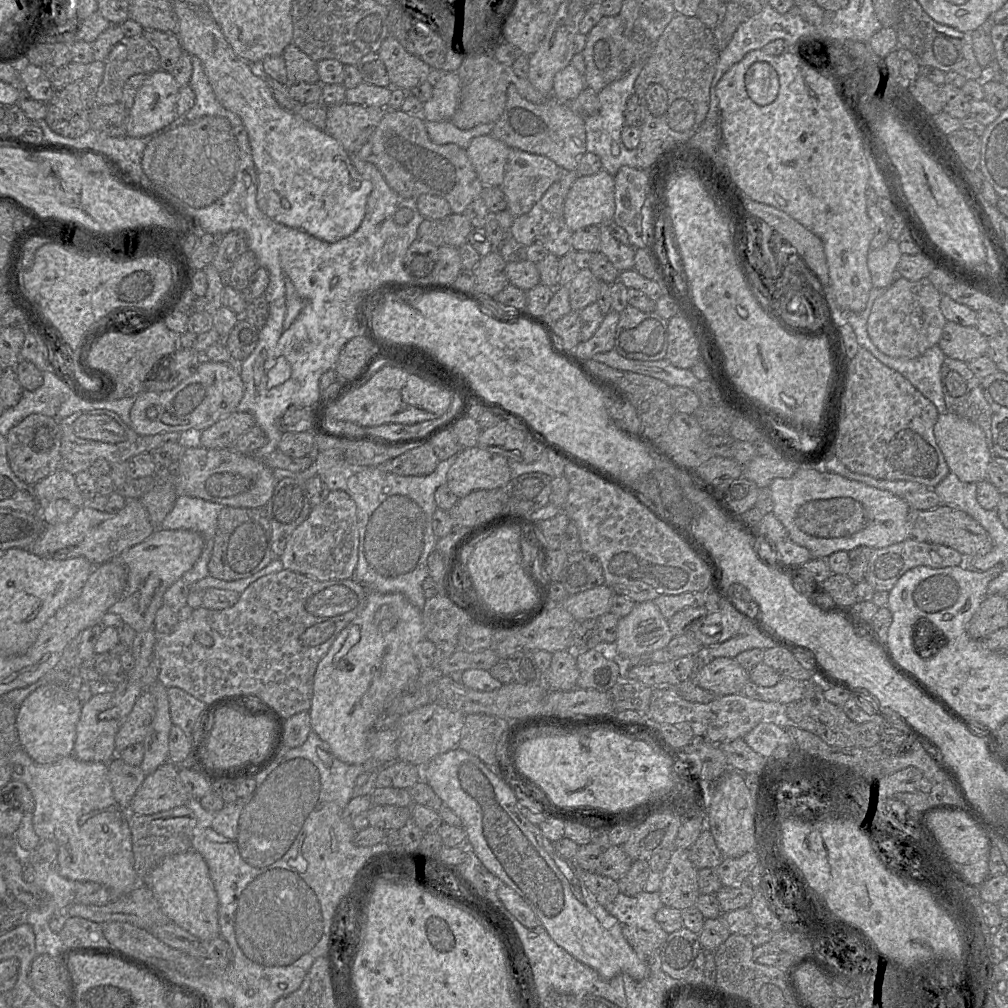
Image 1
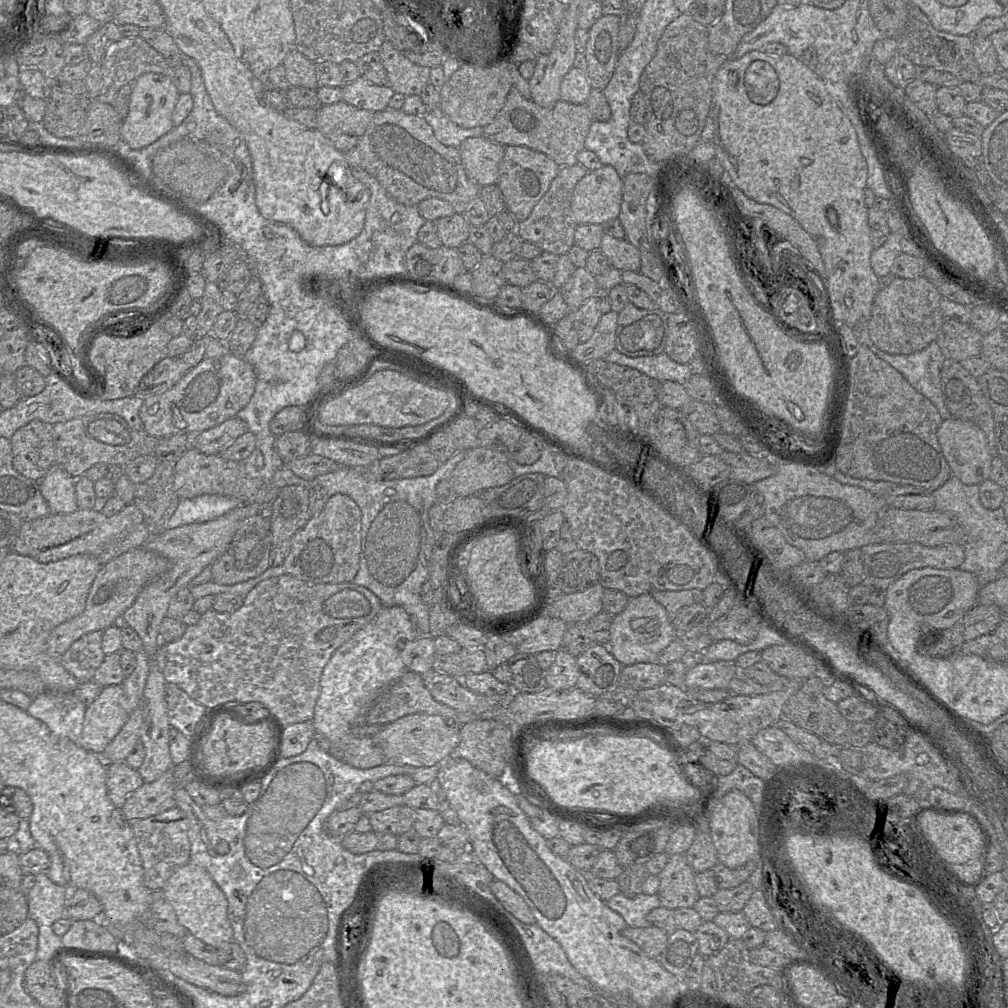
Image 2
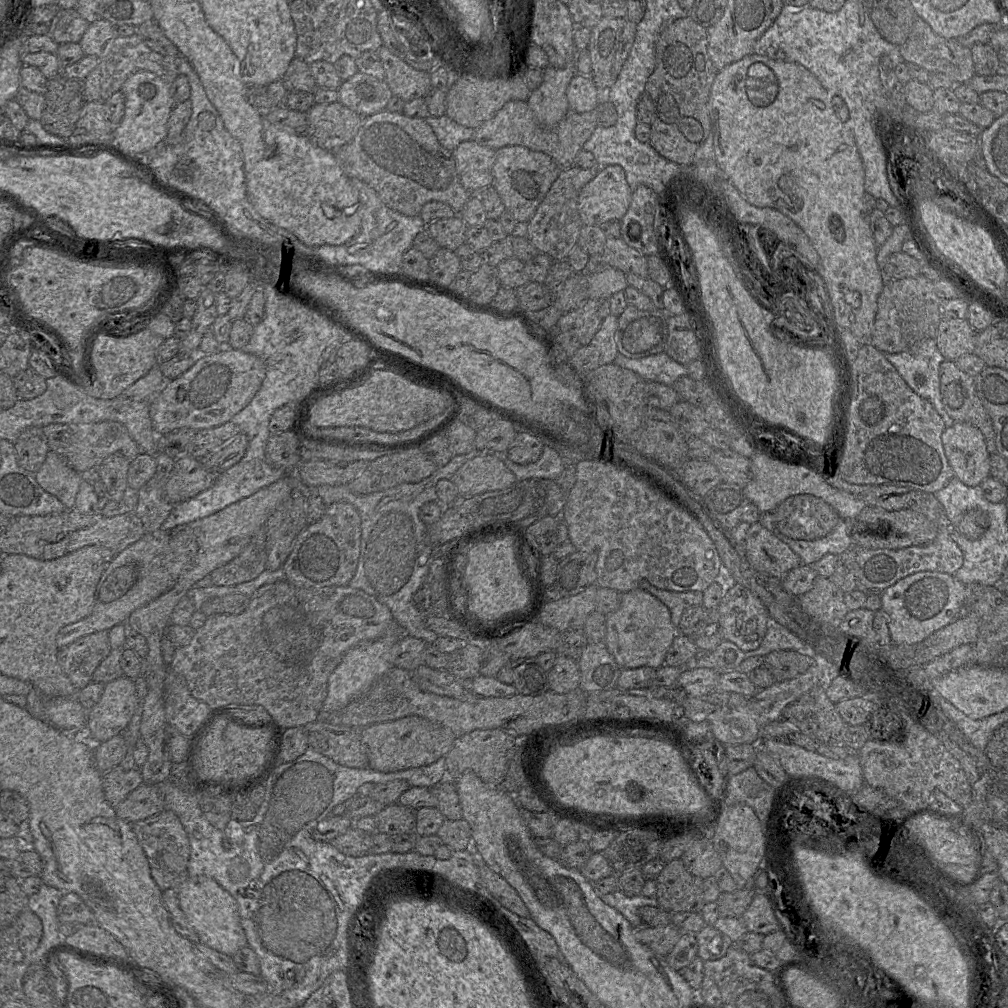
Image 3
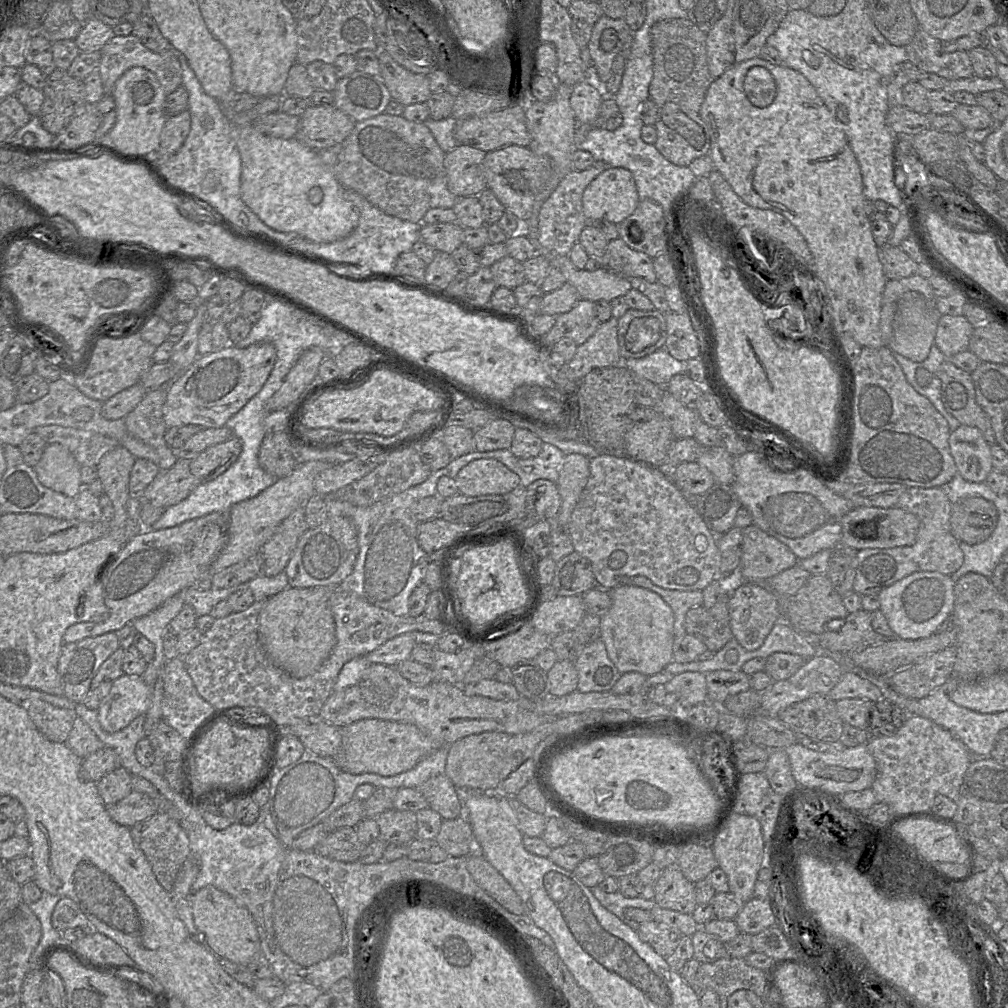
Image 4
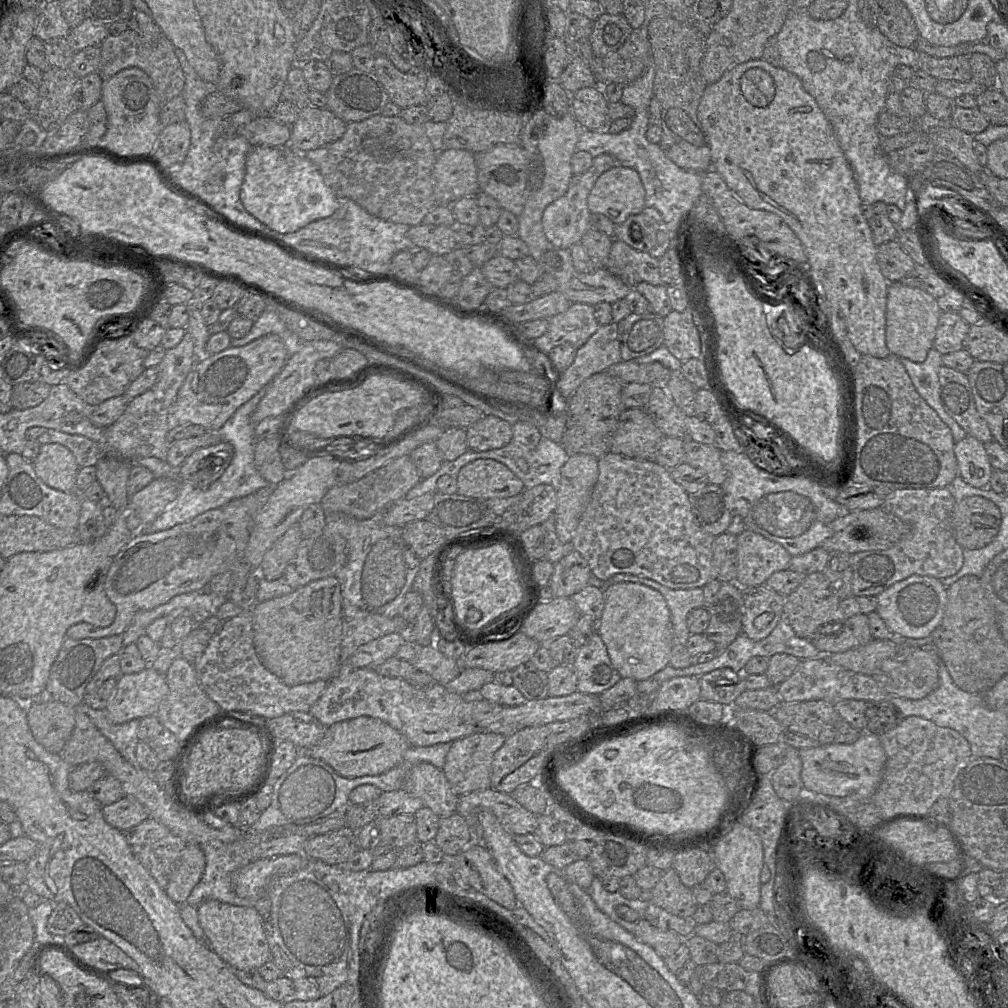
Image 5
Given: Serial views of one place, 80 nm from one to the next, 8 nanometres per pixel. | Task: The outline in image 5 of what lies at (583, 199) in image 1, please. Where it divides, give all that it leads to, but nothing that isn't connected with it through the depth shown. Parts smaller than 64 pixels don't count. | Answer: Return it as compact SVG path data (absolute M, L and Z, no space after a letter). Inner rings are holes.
M619 164L605 171L589 193L591 214L602 214L615 225L639 214L645 207L645 189L637 171Z

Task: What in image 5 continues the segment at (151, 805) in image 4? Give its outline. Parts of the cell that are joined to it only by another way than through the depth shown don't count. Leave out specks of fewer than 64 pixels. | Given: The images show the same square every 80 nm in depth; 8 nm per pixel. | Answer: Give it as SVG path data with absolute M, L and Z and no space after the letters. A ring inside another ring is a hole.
M133 796L102 807L105 821L119 831L126 831L149 818L147 809Z

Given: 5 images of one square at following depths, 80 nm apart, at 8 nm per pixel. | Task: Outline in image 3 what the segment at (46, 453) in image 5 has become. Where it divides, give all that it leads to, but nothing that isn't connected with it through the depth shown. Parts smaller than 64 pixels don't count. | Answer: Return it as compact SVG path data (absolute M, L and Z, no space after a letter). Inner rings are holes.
M50 450L35 478L41 488L58 498L67 510L74 509L82 478L62 456Z

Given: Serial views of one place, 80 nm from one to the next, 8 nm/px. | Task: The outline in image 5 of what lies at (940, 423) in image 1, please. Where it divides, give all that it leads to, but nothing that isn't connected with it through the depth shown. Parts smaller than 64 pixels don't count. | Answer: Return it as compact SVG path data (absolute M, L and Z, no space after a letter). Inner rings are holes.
M966 436L954 445L958 463L958 475L970 486L982 488L989 485L993 468L984 444L972 436Z

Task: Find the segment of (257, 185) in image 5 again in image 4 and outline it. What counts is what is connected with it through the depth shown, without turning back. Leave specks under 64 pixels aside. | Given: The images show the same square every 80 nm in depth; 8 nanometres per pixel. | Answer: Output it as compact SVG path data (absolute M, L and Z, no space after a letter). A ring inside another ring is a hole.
M253 125L237 126L241 158L240 195L244 203L270 228L295 232L318 243L350 235L357 227L359 209L344 198L344 187L315 151L296 138L264 135Z

